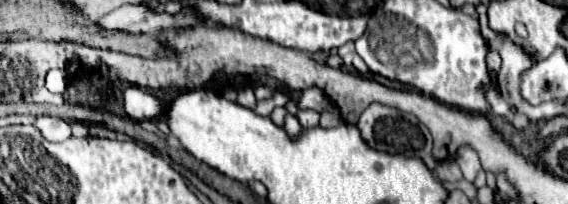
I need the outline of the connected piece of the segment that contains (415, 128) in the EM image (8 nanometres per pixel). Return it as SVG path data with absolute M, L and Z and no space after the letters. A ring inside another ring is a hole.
M371 103L359 123L357 123L359 131L361 131L361 137L363 141L371 147L371 149L377 149L377 151L387 151L391 155L407 155L407 157L417 157L417 159L423 159L423 163L429 167L429 169L435 169L437 167L437 161L435 157L431 155L433 151L433 137L429 133L429 129L415 117L415 115L409 115L409 113L403 113L399 109L393 109L393 107L385 107L385 105L379 105L379 103Z

